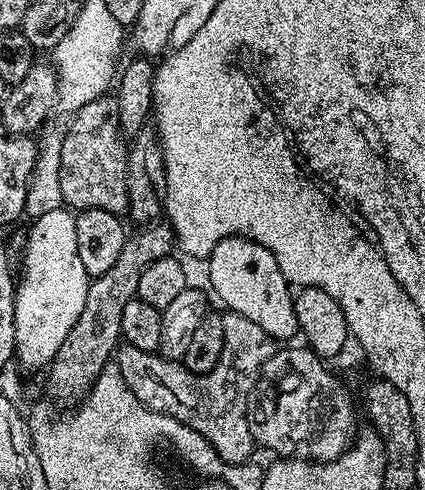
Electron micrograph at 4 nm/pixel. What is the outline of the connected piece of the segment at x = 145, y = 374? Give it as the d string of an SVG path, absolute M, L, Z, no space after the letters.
M225 311L223 318L222 358L218 358L212 372L192 372L184 367L183 363L167 360L156 352L143 352L138 350L138 346L130 346L126 343L121 343L116 348L114 367L122 374L126 386L132 391L134 398L138 398L138 402L145 404L150 410L163 412L165 416L173 416L178 422L190 426L212 446L213 452L221 461L240 464L251 454L252 448L254 449L248 421L248 401L251 400L252 392L256 389L262 366L272 357L274 341L266 334L266 330L262 330L262 326L250 322L250 318L242 318L242 314Z

